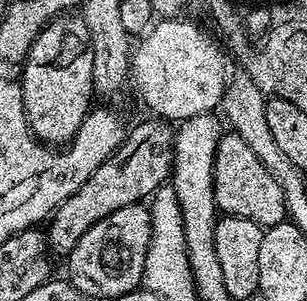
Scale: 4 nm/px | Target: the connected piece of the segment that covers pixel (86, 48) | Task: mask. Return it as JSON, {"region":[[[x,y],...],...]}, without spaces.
{"region":[[[58,16],[35,36],[20,67],[19,81],[29,127],[40,142],[68,144],[83,124],[91,109],[89,101],[95,98],[92,59],[91,36],[79,16]]]}

